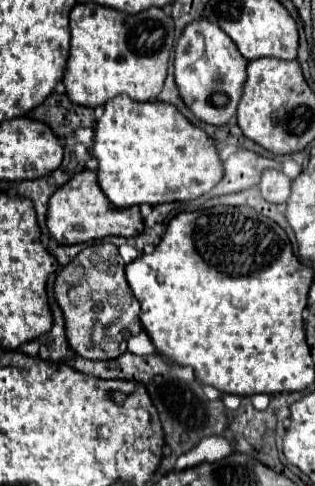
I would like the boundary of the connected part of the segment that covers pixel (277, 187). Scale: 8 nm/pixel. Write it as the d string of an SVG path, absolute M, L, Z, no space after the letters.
M265 170L259 180L259 192L263 200L271 204L283 204L291 194L291 180L279 170Z

